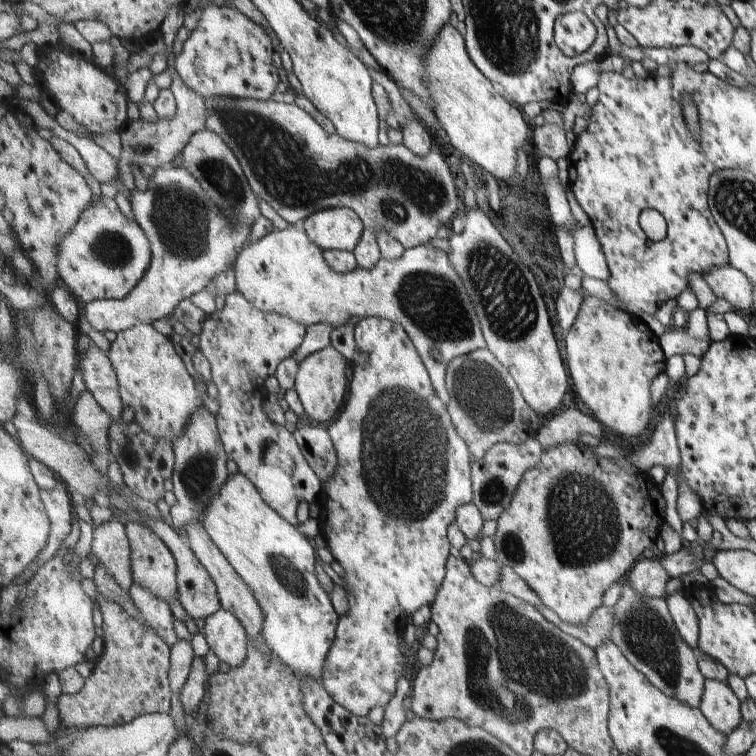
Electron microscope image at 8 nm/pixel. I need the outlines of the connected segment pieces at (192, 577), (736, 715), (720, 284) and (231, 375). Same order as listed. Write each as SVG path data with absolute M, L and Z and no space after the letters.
M142 513L139 514L146 520L147 525L161 536L161 539L169 546L169 549L172 550L173 555L176 557L178 584L180 585L178 599L182 602L184 609L193 619L202 618L205 621L206 618L214 615L222 607L216 582L211 578L207 568L203 567L201 560L195 556L195 552L193 552L185 538L183 538L183 535L168 522L165 522L163 518L149 518Z
M706 679L700 709L717 730L729 736L740 726L743 718L741 704L740 698L727 682Z
M731 264L713 266L703 274L705 282L713 288L717 298L723 298L734 310L752 309L754 286L752 280Z
M238 289L229 294L225 300L226 305L222 310L216 310L206 315L200 333L200 351L212 366L212 381L218 389L217 400L220 409L216 418L221 438L228 459L235 462L238 471L256 485L261 497L269 504L269 507L283 516L285 520L289 520L291 524L298 525L297 508L301 504L301 498L305 496L301 490L303 488L301 484L315 482L317 476L315 476L315 472L309 472L312 466L307 464L308 460L300 445L297 444L294 434L291 434L285 426L275 424L267 418L267 414L263 410L263 401L266 399L267 390L262 382L269 376L275 376L279 364L295 355L295 351L303 344L303 340L305 342L307 328L290 317L260 310Z

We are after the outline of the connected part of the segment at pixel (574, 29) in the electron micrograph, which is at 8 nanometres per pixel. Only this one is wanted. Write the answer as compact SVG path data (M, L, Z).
M573 11L557 19L556 37L559 48L567 56L576 57L593 46L598 30L583 11Z

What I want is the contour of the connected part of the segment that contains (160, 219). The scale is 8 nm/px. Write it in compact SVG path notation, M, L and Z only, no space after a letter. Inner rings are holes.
M185 166L157 168L148 180L147 190L137 190L132 193L130 202L136 222L141 224L141 228L145 230L145 234L151 240L153 260L148 274L127 298L95 300L84 306L84 314L88 323L100 333L114 331L119 334L133 326L152 325L155 320L167 318L179 306L181 300L189 299L193 294L206 290L207 286L211 284L211 280L215 280L219 276L219 272L225 272L233 264L233 260L238 258L251 234L251 228L227 224L227 216L223 216L221 208L207 198L207 192L199 186L199 180Z

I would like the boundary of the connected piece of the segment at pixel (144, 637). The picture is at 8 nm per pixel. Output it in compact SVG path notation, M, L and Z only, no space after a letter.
M97 592L96 602L103 614L103 651L95 662L92 673L85 679L84 687L74 695L62 692L57 700L59 714L63 718L63 728L112 727L129 724L141 715L169 713L172 710L172 648L155 631L133 618L121 604L107 600Z

